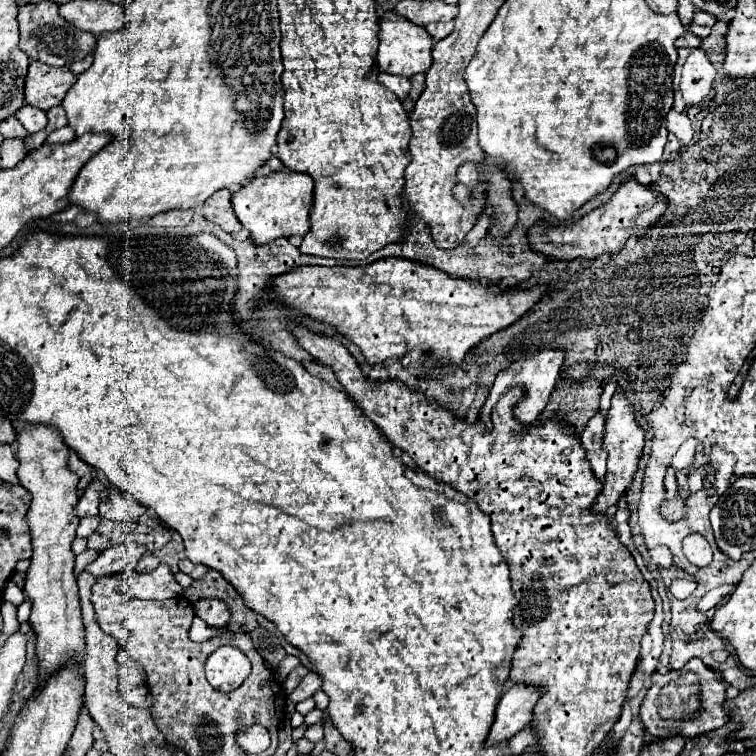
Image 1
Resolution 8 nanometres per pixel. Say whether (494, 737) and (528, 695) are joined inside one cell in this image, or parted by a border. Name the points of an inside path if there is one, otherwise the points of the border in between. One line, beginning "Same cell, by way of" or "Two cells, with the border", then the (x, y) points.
Same cell, by way of (502, 719)

